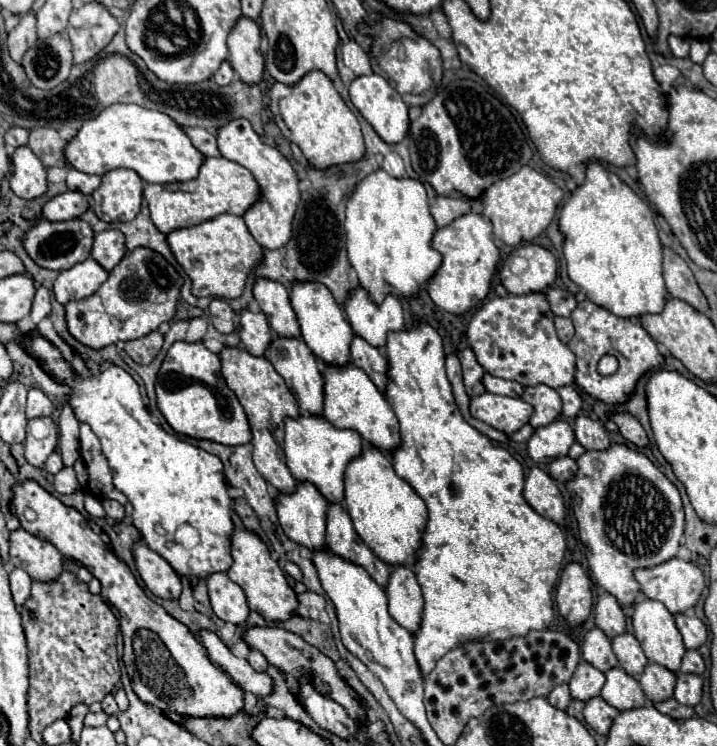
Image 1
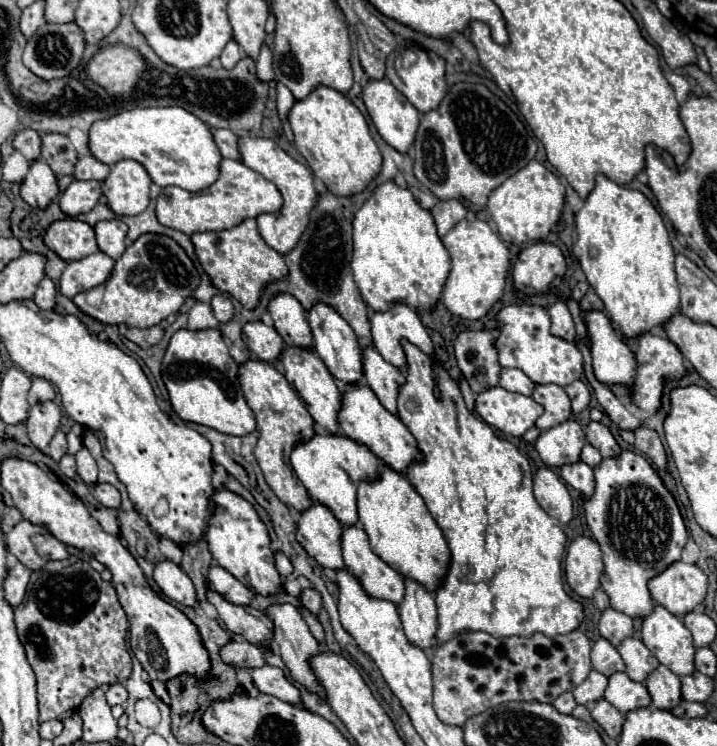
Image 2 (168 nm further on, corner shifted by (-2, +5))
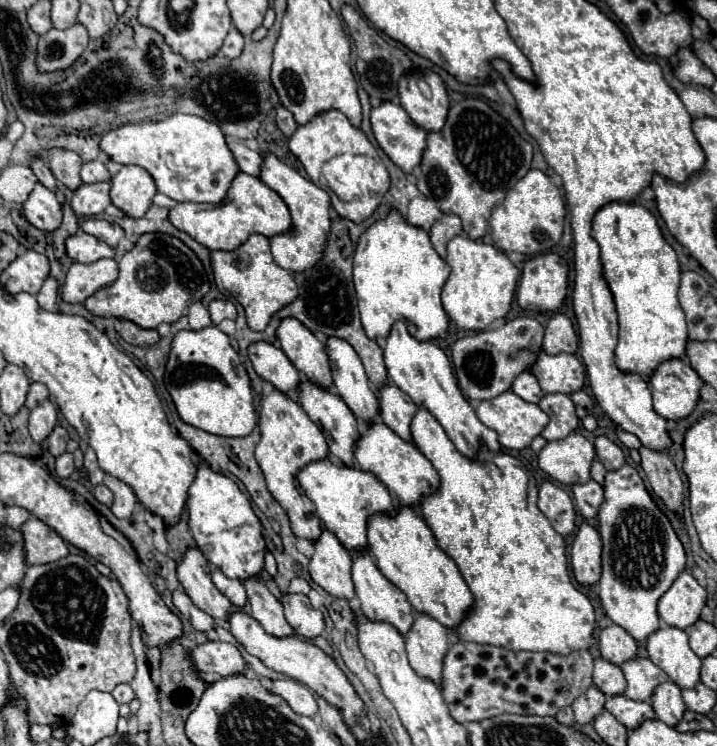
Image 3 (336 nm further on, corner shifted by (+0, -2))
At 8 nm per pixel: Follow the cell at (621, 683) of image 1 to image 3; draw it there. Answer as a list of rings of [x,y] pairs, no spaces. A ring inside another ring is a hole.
[[[617,695],[617,697],[607,697],[605,709],[619,721],[623,723],[627,729],[637,729],[637,725],[641,725],[641,721],[653,719],[655,711],[649,703],[639,703],[639,701],[631,701],[625,695]]]

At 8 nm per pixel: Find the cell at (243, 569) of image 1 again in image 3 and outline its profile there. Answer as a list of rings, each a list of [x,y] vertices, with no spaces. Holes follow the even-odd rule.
[[[197,465],[195,481],[187,491],[187,511],[189,511],[189,529],[201,553],[217,565],[227,577],[249,579],[259,575],[263,569],[265,541],[261,535],[261,523],[251,509],[251,501],[237,487],[237,483],[213,471],[209,465]]]

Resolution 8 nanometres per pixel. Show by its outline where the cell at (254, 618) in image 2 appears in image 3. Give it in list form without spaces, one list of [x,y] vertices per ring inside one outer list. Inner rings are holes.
[[[189,547],[185,551],[183,559],[177,563],[177,579],[191,601],[211,617],[227,619],[227,615],[237,611],[237,607],[231,605],[229,599],[213,585],[209,561],[199,549]]]

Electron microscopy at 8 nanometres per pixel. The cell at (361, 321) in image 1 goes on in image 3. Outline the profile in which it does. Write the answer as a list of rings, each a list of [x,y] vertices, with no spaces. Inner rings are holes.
[[[397,321],[391,329],[391,335],[385,343],[385,365],[389,379],[407,393],[417,407],[425,407],[447,431],[449,439],[455,443],[455,447],[469,459],[475,459],[481,445],[485,445],[489,451],[499,453],[501,445],[497,441],[497,433],[489,427],[485,427],[477,415],[471,403],[465,399],[461,389],[457,387],[457,379],[453,375],[451,363],[447,355],[433,343],[433,341],[417,341],[409,335],[403,321]]]

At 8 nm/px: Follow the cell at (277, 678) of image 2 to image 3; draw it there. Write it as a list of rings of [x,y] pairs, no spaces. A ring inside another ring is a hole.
[[[283,679],[283,681],[273,681],[273,687],[271,687],[271,693],[277,693],[281,695],[295,713],[301,713],[301,715],[317,715],[319,707],[317,707],[317,701],[315,701],[315,695],[309,687],[293,681],[293,679]]]

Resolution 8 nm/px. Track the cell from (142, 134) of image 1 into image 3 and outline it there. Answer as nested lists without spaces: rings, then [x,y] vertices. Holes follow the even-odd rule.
[[[171,115],[165,121],[157,123],[139,123],[139,125],[125,125],[119,129],[109,131],[101,139],[101,149],[117,163],[123,165],[139,165],[149,171],[149,175],[155,179],[155,185],[159,193],[175,199],[175,201],[195,201],[195,203],[221,203],[229,191],[229,185],[233,183],[233,177],[241,171],[227,141],[221,133],[219,125],[213,125],[213,121],[207,121],[197,115]]]

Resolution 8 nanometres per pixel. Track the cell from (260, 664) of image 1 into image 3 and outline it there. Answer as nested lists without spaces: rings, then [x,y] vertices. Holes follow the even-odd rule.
[[[223,641],[201,643],[195,649],[191,649],[187,657],[191,657],[193,667],[207,684],[229,677],[233,673],[243,673],[243,669],[247,667],[239,649]]]

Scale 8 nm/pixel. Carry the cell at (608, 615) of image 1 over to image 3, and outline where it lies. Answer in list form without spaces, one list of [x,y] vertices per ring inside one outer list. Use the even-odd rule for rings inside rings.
[[[609,625],[599,635],[599,649],[605,661],[613,661],[613,665],[623,665],[637,657],[637,643],[635,639],[619,625]]]

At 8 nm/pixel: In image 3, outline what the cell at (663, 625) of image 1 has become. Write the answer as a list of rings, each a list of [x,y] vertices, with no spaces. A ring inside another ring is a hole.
[[[661,627],[647,639],[649,659],[659,665],[681,689],[693,689],[699,683],[701,659],[691,651],[687,633],[677,627]]]

